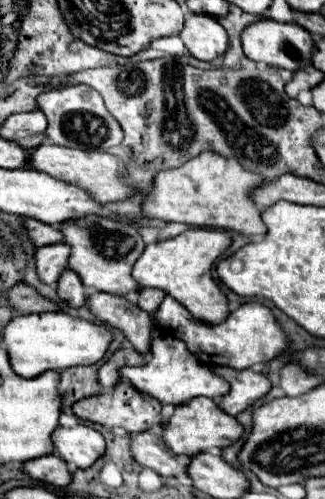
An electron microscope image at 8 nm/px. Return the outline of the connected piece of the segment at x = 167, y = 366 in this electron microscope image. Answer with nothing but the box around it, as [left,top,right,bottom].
[118,334,228,404]

